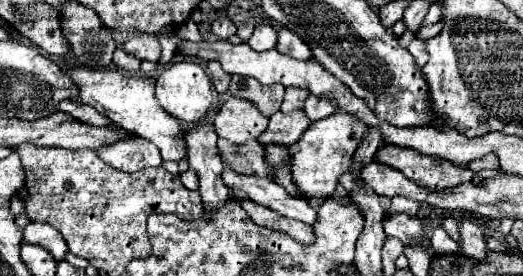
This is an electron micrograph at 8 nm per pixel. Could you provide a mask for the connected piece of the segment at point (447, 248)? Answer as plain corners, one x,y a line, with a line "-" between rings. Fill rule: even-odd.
441,226
433,230
430,244
438,255
456,254
459,245
455,242

